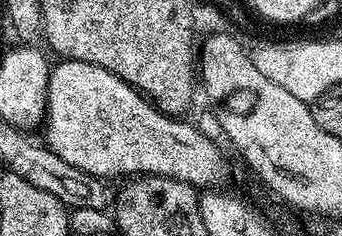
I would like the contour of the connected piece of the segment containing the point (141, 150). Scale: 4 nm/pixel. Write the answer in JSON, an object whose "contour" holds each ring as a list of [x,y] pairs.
{"contour":[[[62,59],[57,63],[59,65],[55,64],[50,70],[50,82],[48,83],[48,95],[46,96],[46,116],[44,118],[44,130],[46,129],[44,141],[52,152],[60,155],[60,159],[64,159],[64,163],[72,163],[72,167],[80,167],[80,171],[88,171],[88,175],[96,175],[103,179],[118,177],[121,173],[130,173],[126,175],[171,177],[177,181],[186,181],[195,187],[218,187],[223,184],[222,180],[226,177],[226,157],[196,126],[182,121],[186,119],[175,119],[173,116],[161,113],[157,105],[147,100],[133,85],[129,85],[124,79],[120,79],[120,75],[116,75],[96,63],[84,63],[83,61],[72,61],[69,59]]]}

